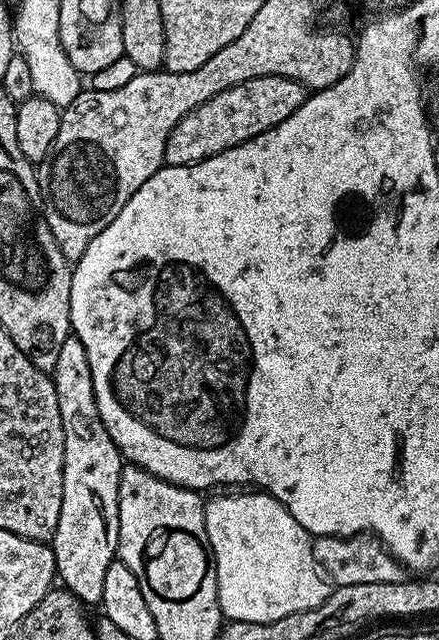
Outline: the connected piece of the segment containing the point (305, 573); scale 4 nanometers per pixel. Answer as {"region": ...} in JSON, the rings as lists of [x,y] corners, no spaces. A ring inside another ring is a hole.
{"region":[[[223,492],[220,498],[215,498],[204,505],[205,528],[207,529],[207,545],[211,548],[211,556],[215,560],[215,571],[217,572],[217,588],[219,589],[219,606],[223,610],[224,619],[233,622],[276,622],[285,616],[293,616],[297,612],[305,612],[317,608],[324,602],[332,592],[333,586],[320,570],[317,560],[313,556],[312,535],[308,534],[293,516],[281,505],[276,498],[266,492],[251,492],[255,494],[235,494],[239,492]]]}

